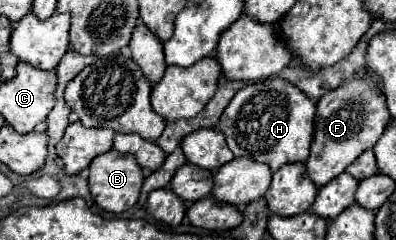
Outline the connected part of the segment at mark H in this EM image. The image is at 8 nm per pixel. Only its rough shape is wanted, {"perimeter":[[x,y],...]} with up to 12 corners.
{"perimeter":[[281,78],[241,88],[219,120],[235,156],[305,162],[315,102]]}

